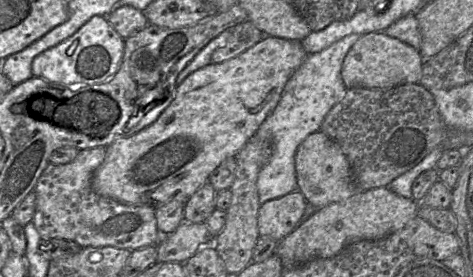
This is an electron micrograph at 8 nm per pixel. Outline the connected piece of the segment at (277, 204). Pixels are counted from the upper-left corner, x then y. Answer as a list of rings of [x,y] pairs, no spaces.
[[[298,190],[261,204],[258,212],[259,236],[281,241],[302,222],[306,207],[307,202]]]

